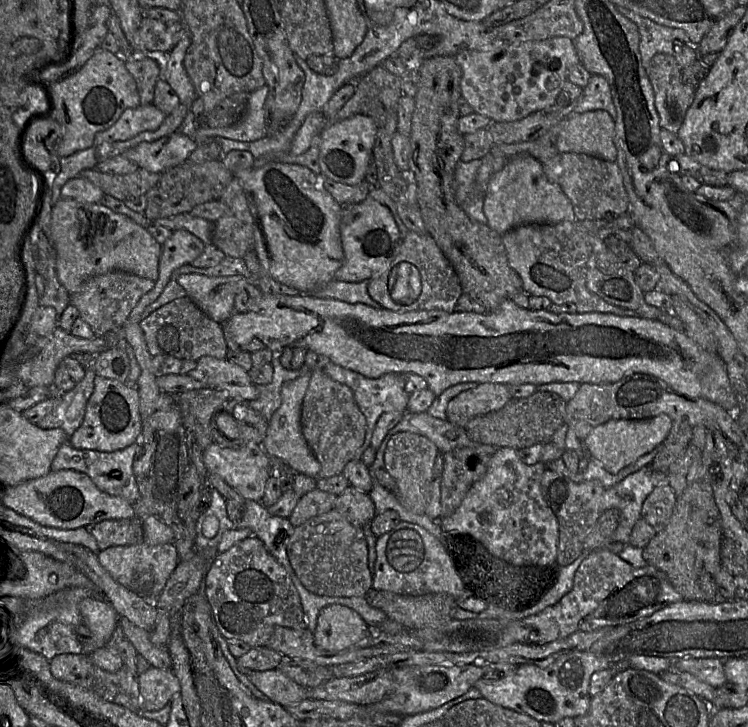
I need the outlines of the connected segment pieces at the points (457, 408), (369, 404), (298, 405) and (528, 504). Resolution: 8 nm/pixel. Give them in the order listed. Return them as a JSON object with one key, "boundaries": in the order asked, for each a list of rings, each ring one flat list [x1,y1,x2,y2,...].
{"boundaries":[[[481,383,459,393,448,402,445,420,453,425,463,427,477,415,501,409,510,399,511,395,507,385]],[[332,362,323,367,323,372,333,380,348,386,353,394,355,401,366,420,366,435,362,446,355,453,354,459,361,460,363,452,370,446,375,425,384,413,405,413,410,394,404,391,404,378,401,374,388,373,379,378,367,378,363,375,345,369]],[[302,367,301,374,296,379,282,385,281,405,268,420,266,436,261,446,273,461,288,466,294,473,317,478,320,464,307,445,301,431,302,402,310,381,310,373,310,370]],[[498,448,491,455,485,475,475,482,464,497,460,506,449,516,440,518,438,523,444,533,468,533,477,539,493,556,515,566,554,565,557,558,557,544,559,540,558,521,552,510,546,504,541,491,541,478,546,466,541,461,533,464,525,464,518,455,518,449]]]}

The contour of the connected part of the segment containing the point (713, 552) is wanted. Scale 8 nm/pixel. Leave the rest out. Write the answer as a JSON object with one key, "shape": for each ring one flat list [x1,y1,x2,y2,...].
{"shape":[[698,479,677,496,670,520,643,548,642,557,648,565,667,575,669,582,684,600,716,601,718,589,714,577,722,568,721,540,721,516,712,487,705,479]]}

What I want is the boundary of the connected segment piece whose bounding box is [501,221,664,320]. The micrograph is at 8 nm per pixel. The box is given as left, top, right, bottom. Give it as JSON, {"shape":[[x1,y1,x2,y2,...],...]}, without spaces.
{"shape":[[562,221,556,224,526,224,515,227,508,232,501,235,502,243,504,245,507,262,511,269,513,269,522,281,522,292,530,296,542,296,548,298,552,304,571,303,575,305,576,314,588,312,611,313,621,317,638,317,650,320,659,320,664,310,656,308,646,303,645,293,640,289,635,281,635,274,628,269,605,245,604,241,586,231,578,224,578,221]]}

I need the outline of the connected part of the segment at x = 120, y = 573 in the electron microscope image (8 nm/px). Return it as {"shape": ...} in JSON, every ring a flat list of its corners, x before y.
{"shape":[[142,542,132,546,113,546,96,555,101,566,117,583,154,602,180,560,173,543,148,545]]}

